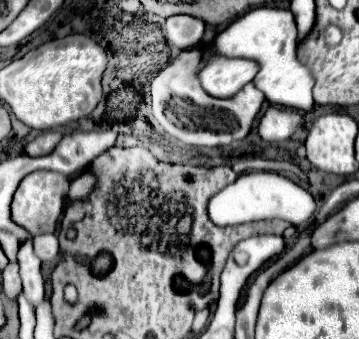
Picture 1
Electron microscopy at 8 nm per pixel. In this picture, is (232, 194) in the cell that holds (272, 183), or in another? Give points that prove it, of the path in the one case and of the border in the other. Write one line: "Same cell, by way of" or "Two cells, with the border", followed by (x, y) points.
Same cell, by way of (252, 196)

